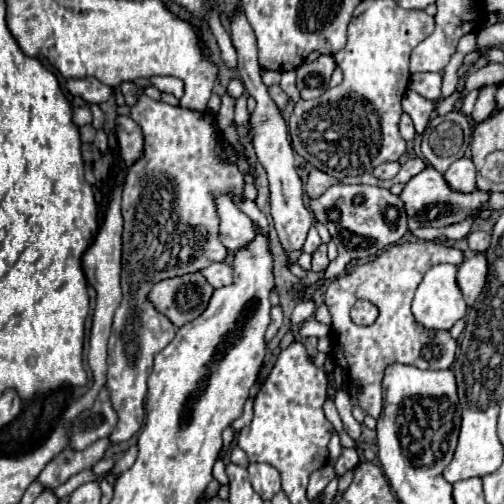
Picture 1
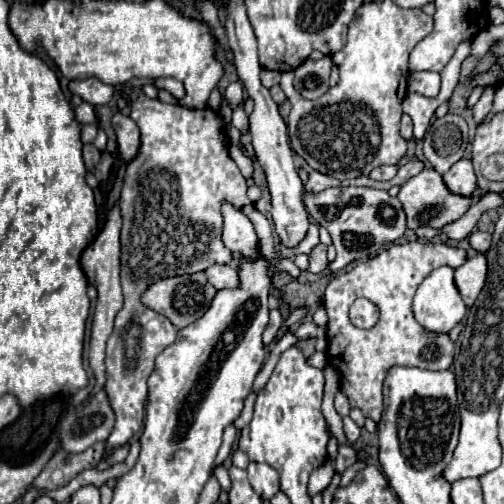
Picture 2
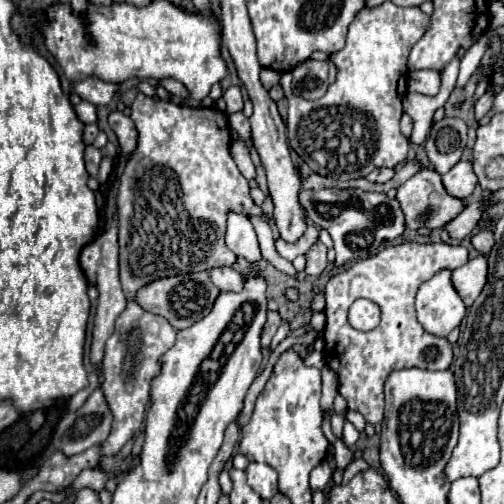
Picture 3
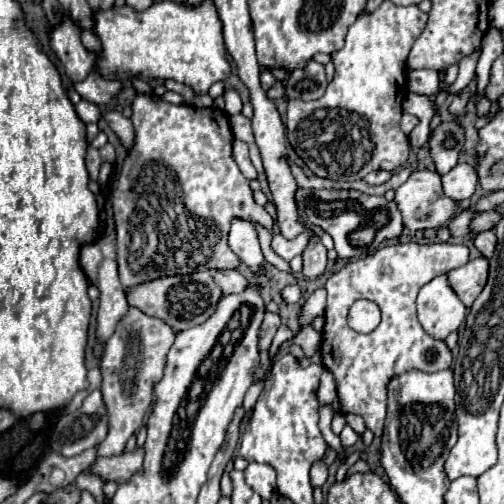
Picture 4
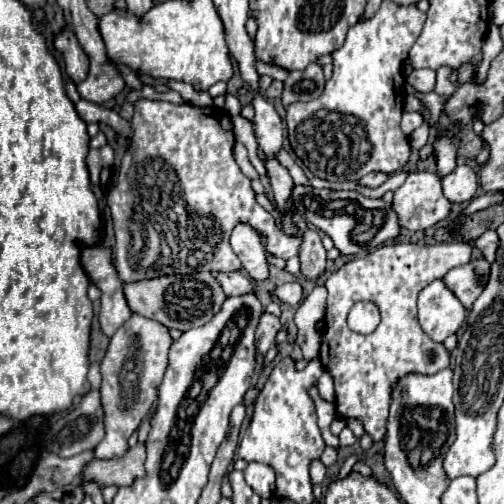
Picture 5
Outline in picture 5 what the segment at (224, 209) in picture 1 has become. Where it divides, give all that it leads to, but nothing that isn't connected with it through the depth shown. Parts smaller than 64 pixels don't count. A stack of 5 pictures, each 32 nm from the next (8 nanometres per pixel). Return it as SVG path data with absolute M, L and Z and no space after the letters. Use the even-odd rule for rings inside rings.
M236 224L230 236L230 246L252 278L256 280L268 278L266 254L262 250L258 232L254 228L248 228L248 224Z

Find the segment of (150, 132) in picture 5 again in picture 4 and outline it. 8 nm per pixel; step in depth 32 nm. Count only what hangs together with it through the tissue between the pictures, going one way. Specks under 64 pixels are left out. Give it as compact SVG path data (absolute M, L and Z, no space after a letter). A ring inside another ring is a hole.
M138 94L132 102L132 124L136 130L136 142L134 148L128 152L126 160L124 160L124 168L118 180L118 188L112 196L112 206L114 206L114 220L116 220L116 234L118 234L118 272L120 272L120 282L124 288L136 288L142 282L154 280L154 278L162 278L168 274L190 274L190 272L200 272L200 270L224 270L224 268L236 268L240 264L238 256L228 248L228 230L230 230L230 220L234 216L246 218L250 222L260 222L266 228L272 228L272 216L254 202L252 198L252 188L250 182L242 176L242 172L238 170L234 158L232 158L232 130L230 130L230 122L228 122L228 114L222 112L216 106L210 108L198 108L198 106L190 106L190 104L170 104L146 94ZM306 228L294 242L286 240L282 234L274 234L272 238L272 248L278 256L282 256L284 260L292 260L294 256L300 256L304 252L304 248L308 246L308 236L314 236L316 232L312 228Z

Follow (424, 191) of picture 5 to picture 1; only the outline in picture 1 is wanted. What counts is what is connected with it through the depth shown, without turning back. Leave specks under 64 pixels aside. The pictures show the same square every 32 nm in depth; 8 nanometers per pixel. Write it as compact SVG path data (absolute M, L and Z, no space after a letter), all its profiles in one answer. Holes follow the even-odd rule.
M426 166L420 174L416 174L402 190L400 198L406 204L406 212L408 212L408 226L410 230L422 228L422 226L432 226L432 228L444 228L456 222L462 222L464 218L470 218L474 212L478 218L486 220L492 216L492 208L488 206L488 198L490 192L482 192L482 190L474 190L470 194L462 194L456 192L452 188L448 188L448 182L444 180L444 176L432 168Z

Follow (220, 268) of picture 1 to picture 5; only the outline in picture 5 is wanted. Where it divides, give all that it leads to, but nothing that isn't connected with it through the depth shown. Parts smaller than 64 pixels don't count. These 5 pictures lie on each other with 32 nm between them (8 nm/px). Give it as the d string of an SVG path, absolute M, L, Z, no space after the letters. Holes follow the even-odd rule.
M216 272L214 276L220 282L220 286L224 288L226 296L240 296L240 294L254 290L252 282L240 272Z

